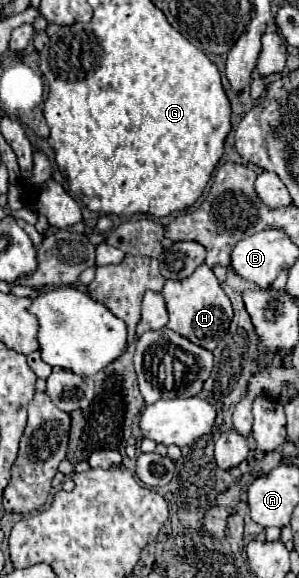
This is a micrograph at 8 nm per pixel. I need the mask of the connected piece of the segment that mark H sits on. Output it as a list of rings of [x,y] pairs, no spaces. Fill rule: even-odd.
[[[201,264],[189,278],[181,282],[165,282],[165,288],[161,290],[167,310],[169,310],[169,322],[167,328],[177,332],[179,336],[187,338],[189,342],[205,348],[205,350],[215,350],[221,338],[225,336],[225,330],[229,328],[229,322],[233,318],[231,302],[227,294],[223,292],[219,280],[215,278],[213,270],[207,264]]]

